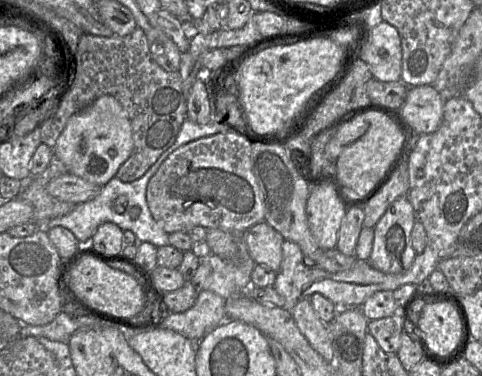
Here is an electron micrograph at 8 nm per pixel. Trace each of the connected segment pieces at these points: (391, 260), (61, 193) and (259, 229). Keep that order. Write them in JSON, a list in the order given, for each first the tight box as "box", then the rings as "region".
[{"box":[369,196,416,274],"region":[[[407,196],[392,202],[374,227],[374,240],[369,258],[370,264],[386,274],[399,274],[409,269],[416,257],[411,243],[411,232],[415,224],[413,206]]]},{"box":[47,172,103,204],"region":[[[68,172],[50,181],[47,192],[61,201],[80,204],[97,197],[103,187]]]},{"box":[240,221,284,272],"region":[[[262,221],[240,235],[256,264],[267,266],[275,272],[280,270],[284,238],[277,230]]]}]

